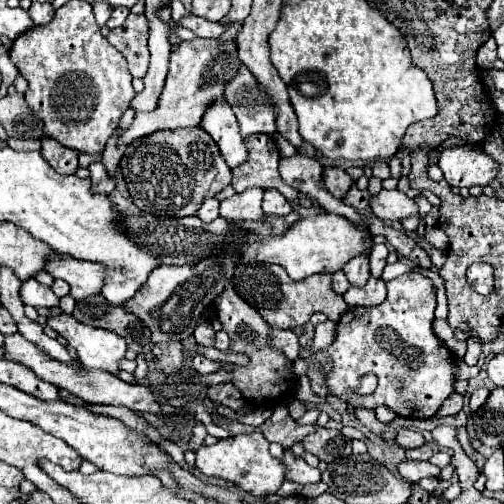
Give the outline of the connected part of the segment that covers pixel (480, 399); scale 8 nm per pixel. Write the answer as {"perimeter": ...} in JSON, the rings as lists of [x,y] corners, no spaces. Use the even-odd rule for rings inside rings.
{"perimeter":[[[477,388],[471,394],[471,398],[469,398],[469,408],[475,412],[479,406],[483,406],[483,402],[487,400],[487,396],[489,396],[489,390],[487,388]]]}

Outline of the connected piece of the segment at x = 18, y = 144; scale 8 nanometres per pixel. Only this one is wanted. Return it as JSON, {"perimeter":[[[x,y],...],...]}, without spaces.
{"perimeter":[[[7,138],[7,144],[17,151],[40,151],[41,140],[19,140],[19,138]]]}

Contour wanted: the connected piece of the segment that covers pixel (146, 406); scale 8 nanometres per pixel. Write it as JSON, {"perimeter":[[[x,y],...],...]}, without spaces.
{"perimeter":[[[11,334],[5,338],[5,346],[7,346],[7,360],[15,360],[19,364],[25,364],[27,368],[31,368],[39,378],[55,384],[57,388],[61,390],[67,390],[71,394],[75,394],[77,398],[81,398],[83,402],[87,404],[111,404],[111,406],[125,406],[133,412],[145,412],[145,414],[153,414],[153,416],[159,416],[161,422],[165,424],[173,424],[175,430],[181,432],[181,424],[173,422],[167,418],[167,414],[163,412],[161,404],[157,402],[155,394],[151,392],[149,386],[145,384],[127,384],[123,380],[119,380],[117,376],[109,374],[109,372],[103,372],[103,370],[95,370],[95,368],[85,368],[85,366],[75,366],[71,368],[71,364],[63,364],[51,356],[47,356],[41,348],[37,348],[35,344],[31,344],[27,338],[19,336],[17,334]]]}

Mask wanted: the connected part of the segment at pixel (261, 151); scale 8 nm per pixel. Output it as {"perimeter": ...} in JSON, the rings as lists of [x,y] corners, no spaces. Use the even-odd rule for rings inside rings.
{"perimeter":[[[255,134],[255,136],[247,136],[243,142],[245,142],[249,156],[243,164],[239,164],[233,170],[231,186],[235,188],[235,192],[243,192],[251,186],[259,186],[263,190],[275,188],[289,202],[295,200],[299,196],[299,192],[295,188],[291,188],[289,184],[283,184],[283,180],[279,176],[279,158],[281,156],[279,156],[275,140],[267,134]]]}

